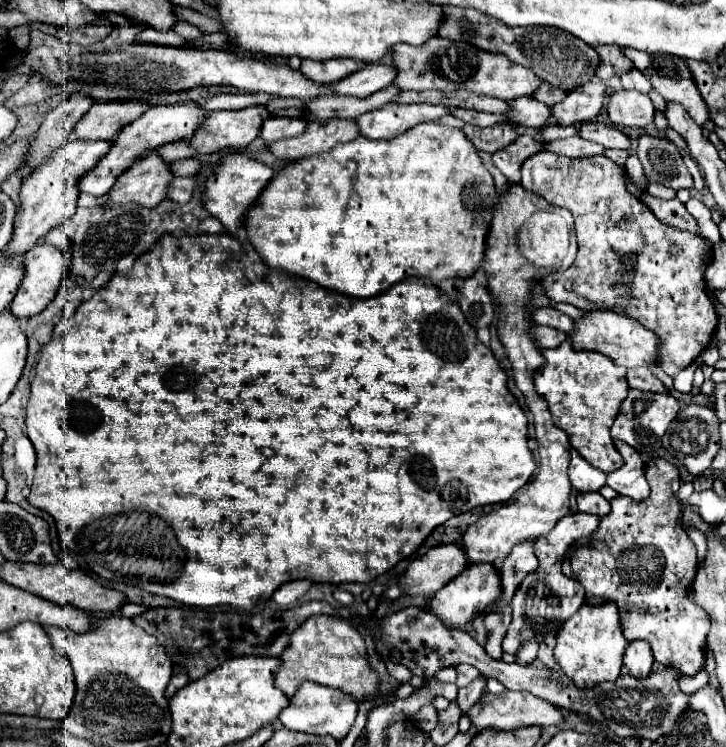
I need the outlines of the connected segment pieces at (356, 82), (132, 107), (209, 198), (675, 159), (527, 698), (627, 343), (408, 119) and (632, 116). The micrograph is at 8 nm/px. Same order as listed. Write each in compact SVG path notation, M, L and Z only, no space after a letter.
M366 63L366 65L362 65L358 71L354 71L354 75L348 75L346 79L340 79L338 83L330 83L330 85L326 85L326 87L334 87L334 91L330 91L330 93L336 93L336 95L350 95L350 97L370 97L372 93L376 93L376 91L380 91L380 89L388 87L388 85L394 81L394 77L396 77L396 69L394 69L392 65L382 65L382 63Z
M148 101L94 103L90 111L74 125L72 133L80 141L112 141L126 123L138 119L148 107Z
M226 153L218 161L216 171L210 177L206 177L206 181L204 181L202 207L212 217L216 217L230 233L234 233L234 231L238 231L242 227L242 219L244 219L248 207L254 205L256 197L262 193L262 189L266 187L266 183L272 177L274 177L274 171L268 165L248 157L244 153Z
M640 135L636 145L636 155L648 179L658 179L676 191L692 187L692 175L688 173L682 161L682 153L674 143L664 137Z
M504 691L500 695L490 695L486 693L470 711L468 715L472 717L472 725L478 729L502 729L502 731L512 731L518 727L528 727L528 725L538 725L538 727L548 727L548 725L560 725L564 721L564 713L554 707L552 703L546 703L544 699L538 699L526 691Z
M604 309L586 311L580 319L574 319L574 331L568 335L568 339L574 349L604 353L612 357L616 365L622 365L626 369L654 363L658 355L658 345L660 345L658 337L646 327L642 327L636 319L624 313L614 313L614 311L604 311Z
M388 103L378 111L368 111L356 119L358 131L370 139L394 139L400 133L412 129L418 123L434 121L442 115L448 115L444 105L398 105Z
M620 89L608 97L608 119L624 127L648 127L654 121L654 105L648 95Z

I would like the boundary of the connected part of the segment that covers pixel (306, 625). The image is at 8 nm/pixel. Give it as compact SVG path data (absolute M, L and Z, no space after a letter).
M314 615L306 619L290 637L288 649L280 655L282 667L276 675L276 687L288 697L296 693L302 681L314 681L340 689L356 699L374 697L378 693L378 675L368 663L364 637L346 621L334 615Z

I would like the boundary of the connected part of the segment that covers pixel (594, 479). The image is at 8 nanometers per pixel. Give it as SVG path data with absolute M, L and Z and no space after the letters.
M570 449L570 467L568 477L572 487L578 491L598 491L602 485L606 485L606 473L592 467L576 449Z

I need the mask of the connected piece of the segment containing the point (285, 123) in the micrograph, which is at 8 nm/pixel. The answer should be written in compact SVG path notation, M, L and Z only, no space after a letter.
M266 117L262 123L260 137L266 143L274 143L278 139L298 137L306 129L306 123L302 119L284 119L284 117Z

